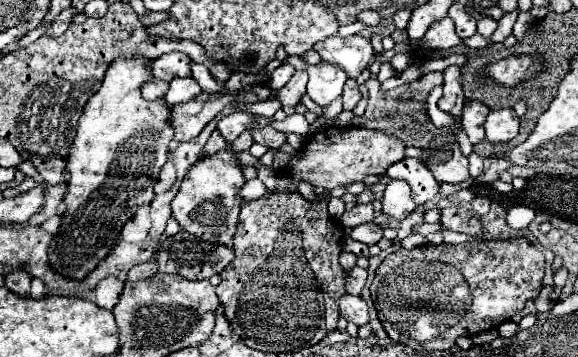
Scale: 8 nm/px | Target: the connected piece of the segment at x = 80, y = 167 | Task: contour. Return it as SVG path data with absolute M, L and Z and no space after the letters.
M144 56L114 60L106 70L100 90L86 102L84 112L78 120L76 138L68 154L68 216L62 214L62 226L60 232L54 236L50 250L52 268L68 278L84 278L108 254L108 250L116 244L116 238L120 238L120 228L124 226L124 222L134 216L138 206L152 200L152 188L158 180L160 168L168 160L168 144L174 138L174 128L170 124L170 104L164 98L142 98L142 84L154 82L148 64L150 60Z

